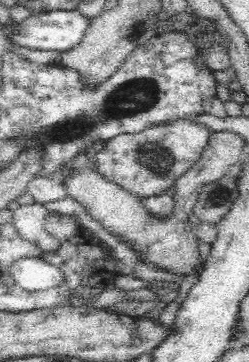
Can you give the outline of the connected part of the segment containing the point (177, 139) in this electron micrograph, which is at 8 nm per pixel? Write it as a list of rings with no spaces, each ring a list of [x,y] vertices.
[[[195,116],[150,126],[141,132],[117,135],[105,141],[105,147],[95,155],[96,169],[143,200],[166,195],[176,186],[177,179],[201,160],[212,133]]]

